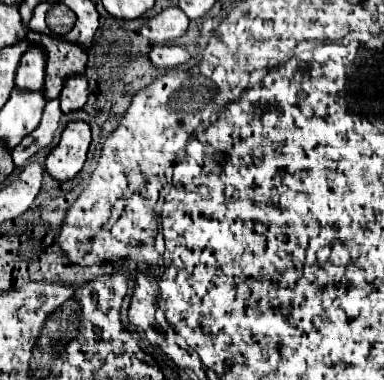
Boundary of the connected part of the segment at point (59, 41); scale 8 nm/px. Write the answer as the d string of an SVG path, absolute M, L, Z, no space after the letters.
M27 32L27 40L31 46L39 46L45 56L47 56L47 66L45 66L45 86L43 86L43 96L45 100L53 100L61 94L63 82L69 76L79 76L85 72L85 62L87 54L81 46L71 44L63 38L47 36L47 34L35 34Z

